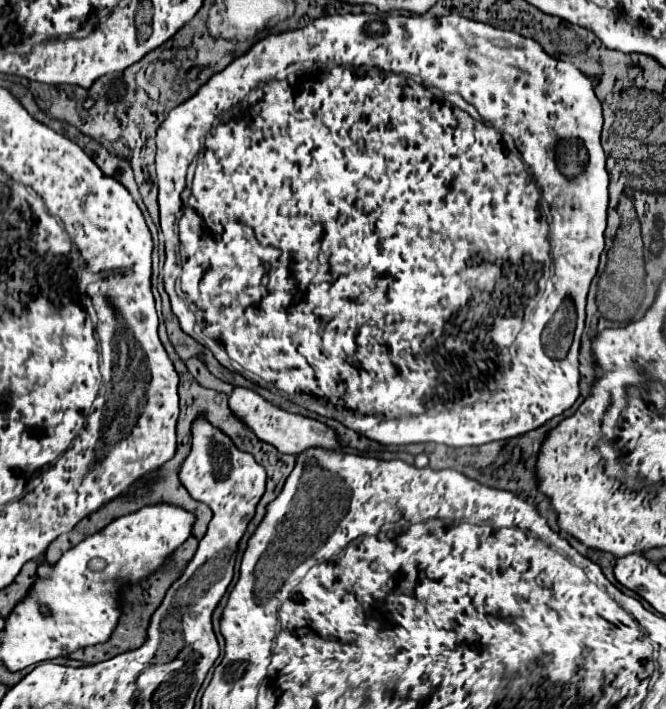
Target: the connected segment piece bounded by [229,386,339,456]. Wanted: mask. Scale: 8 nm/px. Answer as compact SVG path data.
M235 386L231 396L229 396L229 408L245 420L245 424L257 434L259 440L273 444L279 452L283 454L301 454L303 450L309 448L323 448L323 450L337 450L339 446L339 438L337 432L333 428L329 428L327 424L303 416L303 414L293 414L293 412L285 412L277 406L271 406L269 402L265 402L257 392L249 390L249 388L241 388Z

